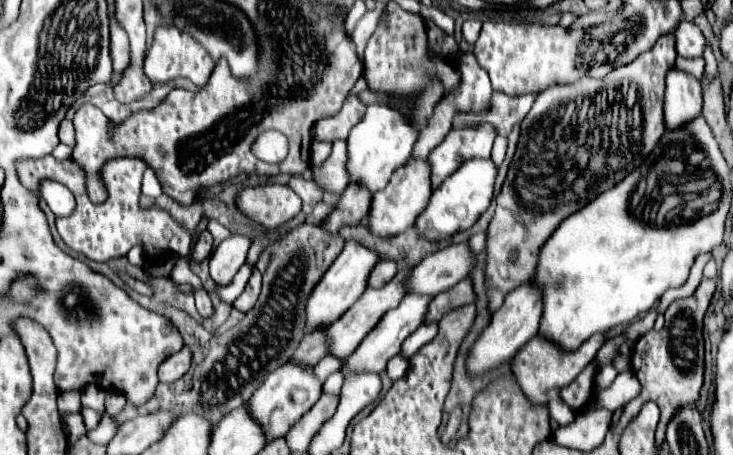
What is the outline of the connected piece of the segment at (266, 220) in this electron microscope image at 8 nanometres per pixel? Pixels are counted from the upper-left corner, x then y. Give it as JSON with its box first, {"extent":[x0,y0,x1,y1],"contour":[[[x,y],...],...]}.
{"extent":[234,185,302,231],"contour":[[[286,185],[246,187],[236,195],[234,203],[244,217],[268,231],[274,231],[290,221],[302,207],[300,197]]]}

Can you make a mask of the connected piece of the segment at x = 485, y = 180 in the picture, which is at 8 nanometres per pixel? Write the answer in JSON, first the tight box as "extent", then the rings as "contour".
{"extent":[416,159,498,239],"contour":[[[470,159],[462,163],[462,167],[458,167],[438,189],[434,189],[428,207],[416,219],[418,231],[428,239],[446,239],[458,231],[470,229],[492,201],[496,175],[498,169],[492,159]]]}

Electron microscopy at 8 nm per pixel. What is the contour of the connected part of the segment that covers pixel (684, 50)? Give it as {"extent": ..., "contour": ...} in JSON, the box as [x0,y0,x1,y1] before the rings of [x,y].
{"extent":[674,19,706,57],"contour":[[[682,19],[678,23],[678,29],[674,29],[674,37],[676,37],[676,53],[680,57],[698,57],[698,55],[702,55],[706,39],[694,23]]]}

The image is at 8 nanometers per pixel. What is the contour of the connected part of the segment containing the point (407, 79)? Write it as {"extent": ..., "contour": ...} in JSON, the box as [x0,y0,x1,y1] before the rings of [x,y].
{"extent":[364,1,460,97],"contour":[[[388,1],[386,21],[378,21],[378,27],[372,33],[372,37],[368,39],[368,45],[364,51],[364,79],[368,81],[368,87],[372,91],[414,97],[426,87],[426,83],[430,81],[430,75],[436,73],[436,75],[440,75],[446,93],[450,89],[454,89],[460,81],[458,71],[448,61],[428,57],[426,45],[428,43],[426,43],[424,19],[420,15],[404,11],[394,1]]]}

